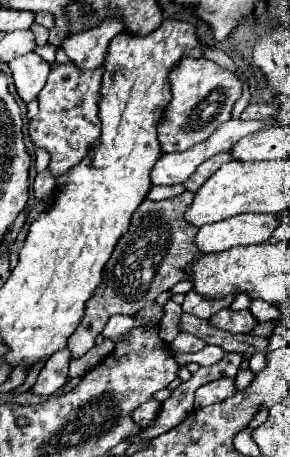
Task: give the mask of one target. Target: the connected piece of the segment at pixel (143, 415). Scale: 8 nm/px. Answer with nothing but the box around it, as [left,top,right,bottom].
[132,399,160,427]

